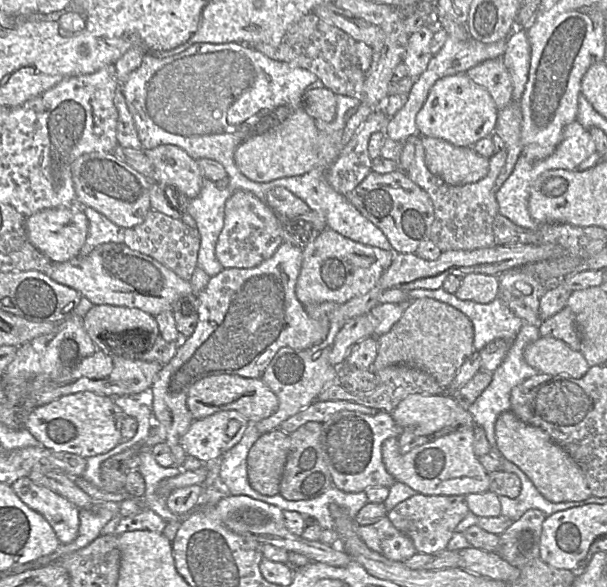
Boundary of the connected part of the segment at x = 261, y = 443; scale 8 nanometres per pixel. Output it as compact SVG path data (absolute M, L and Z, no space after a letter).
M280 427L262 434L253 444L247 456L248 481L257 492L274 496L279 493L284 466L290 450L290 436Z

